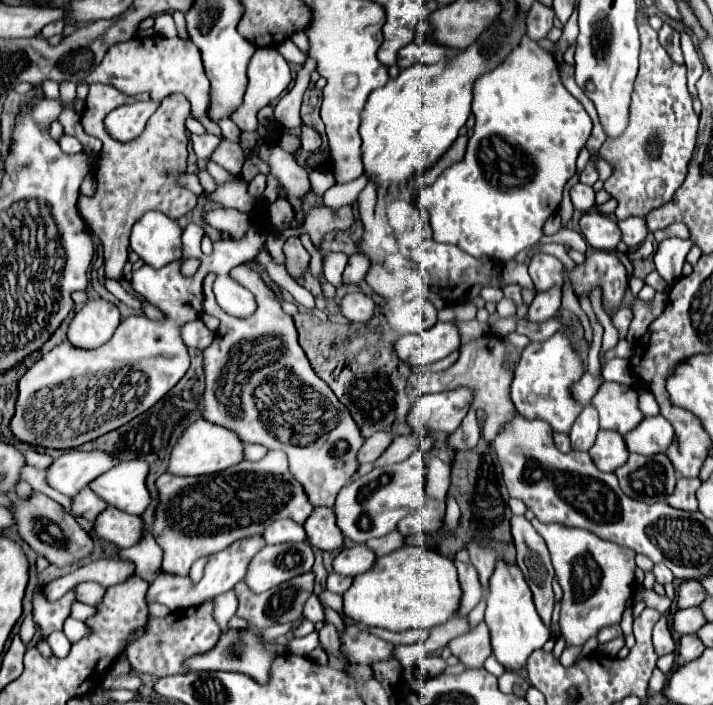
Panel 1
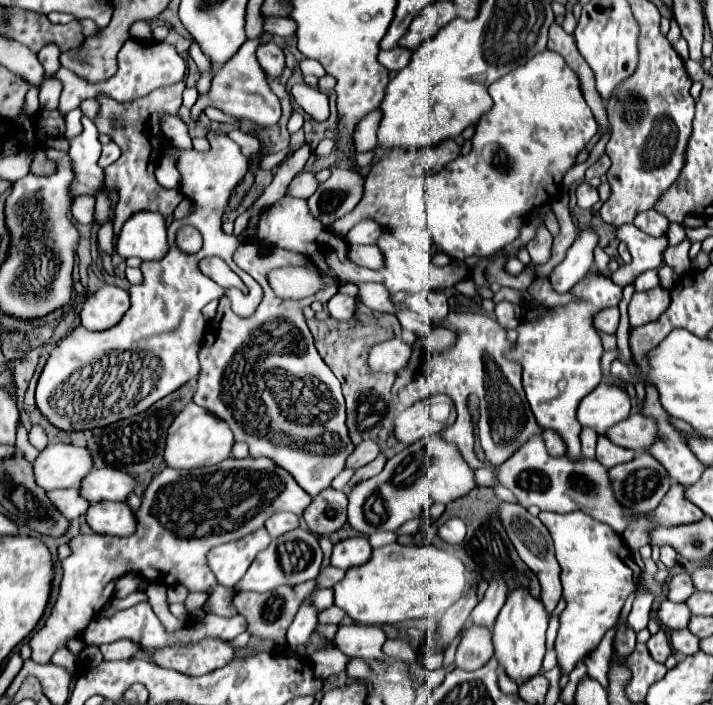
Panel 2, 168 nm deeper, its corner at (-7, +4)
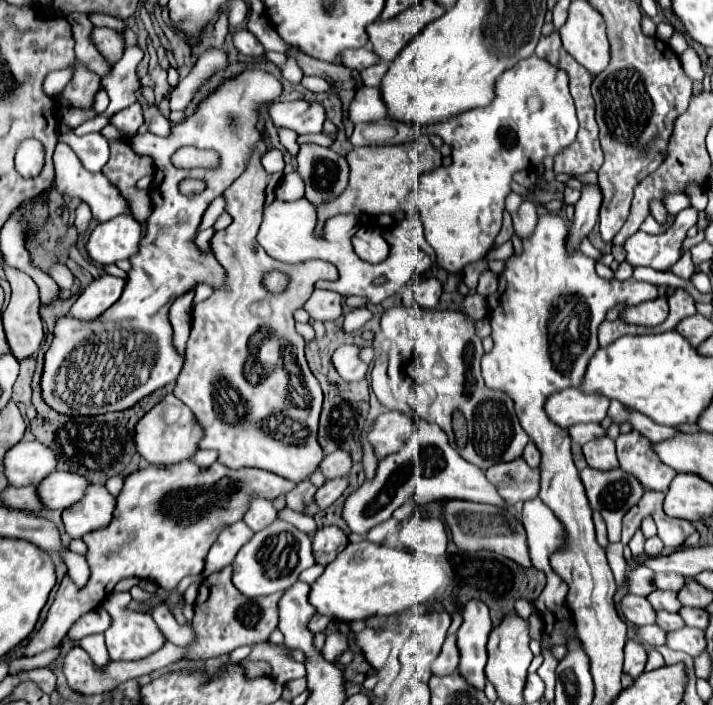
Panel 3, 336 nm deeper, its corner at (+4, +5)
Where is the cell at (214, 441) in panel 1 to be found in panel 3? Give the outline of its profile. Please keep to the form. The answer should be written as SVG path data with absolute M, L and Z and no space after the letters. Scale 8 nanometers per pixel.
M173 394L165 396L157 402L137 424L135 424L135 444L137 452L149 462L157 466L171 466L183 460L189 460L193 452L197 452L197 442L201 440L203 432L191 414L191 410L177 400Z

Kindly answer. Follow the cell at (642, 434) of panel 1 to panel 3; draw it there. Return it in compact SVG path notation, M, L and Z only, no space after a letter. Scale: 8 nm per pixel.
M573 424L573 428L567 428L567 432L573 444L587 444L593 438L605 436L601 424Z

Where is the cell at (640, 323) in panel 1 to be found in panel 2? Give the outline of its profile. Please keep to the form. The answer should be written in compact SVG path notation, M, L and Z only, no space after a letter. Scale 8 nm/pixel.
M654 287L644 293L634 293L632 301L628 305L628 315L630 315L630 325L640 327L644 323L650 323L658 319L670 305L670 291L662 287Z

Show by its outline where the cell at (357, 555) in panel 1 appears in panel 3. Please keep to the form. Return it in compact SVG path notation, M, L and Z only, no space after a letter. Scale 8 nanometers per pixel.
M323 526L313 534L313 556L315 562L327 566L333 558L349 544L347 536L337 526Z

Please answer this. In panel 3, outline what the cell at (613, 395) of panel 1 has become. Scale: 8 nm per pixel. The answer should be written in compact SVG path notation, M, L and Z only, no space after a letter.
M579 388L555 392L545 402L545 412L551 422L569 428L575 422L601 422L607 416L609 398L601 394L585 394Z

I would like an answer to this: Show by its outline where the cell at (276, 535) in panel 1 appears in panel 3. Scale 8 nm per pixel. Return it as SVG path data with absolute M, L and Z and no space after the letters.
M253 498L245 516L243 516L243 522L253 530L253 532L259 532L263 530L265 526L269 526L273 520L277 520L277 510L275 506L269 502L269 500L261 500L261 498Z

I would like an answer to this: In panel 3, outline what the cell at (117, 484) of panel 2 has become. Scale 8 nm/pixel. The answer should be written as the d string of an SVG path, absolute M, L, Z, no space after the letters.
M51 472L45 480L41 480L41 486L37 486L37 496L45 508L65 510L83 498L87 484L89 482L79 474Z

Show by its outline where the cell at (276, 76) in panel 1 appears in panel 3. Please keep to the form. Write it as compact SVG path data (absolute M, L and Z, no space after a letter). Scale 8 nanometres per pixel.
M249 30L235 32L233 34L233 44L245 56L261 56L265 52L265 48L261 46L261 42Z

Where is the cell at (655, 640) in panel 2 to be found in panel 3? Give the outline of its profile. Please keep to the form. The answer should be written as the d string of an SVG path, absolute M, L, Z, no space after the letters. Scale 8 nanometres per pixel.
M627 640L627 644L625 644L625 666L623 666L623 672L631 674L633 678L637 678L643 672L645 662L647 662L645 648L639 642L635 642L635 640Z

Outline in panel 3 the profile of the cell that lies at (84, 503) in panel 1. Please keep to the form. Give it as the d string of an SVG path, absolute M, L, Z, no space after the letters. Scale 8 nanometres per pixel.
M9 486L5 492L1 492L1 502L7 508L15 508L15 510L41 510L41 500L37 496L37 488L35 486L25 486L25 488L15 488Z

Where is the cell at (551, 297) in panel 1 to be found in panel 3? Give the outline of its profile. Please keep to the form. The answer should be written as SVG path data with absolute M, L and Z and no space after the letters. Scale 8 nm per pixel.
M583 184L581 198L575 204L575 222L569 232L569 248L577 250L581 238L589 236L591 228L597 224L599 208L603 202L603 194L599 184Z

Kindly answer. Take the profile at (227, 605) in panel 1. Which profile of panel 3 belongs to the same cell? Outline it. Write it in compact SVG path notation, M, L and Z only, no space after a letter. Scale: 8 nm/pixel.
M191 460L173 466L147 466L123 478L121 494L109 526L85 534L81 540L87 544L87 562L91 578L83 590L65 578L57 590L55 602L49 608L47 620L41 630L27 644L25 656L39 654L57 646L73 622L95 610L103 602L103 594L113 592L115 584L123 578L137 576L153 580L167 590L167 580L181 580L183 574L201 574L207 550L217 540L217 534L243 518L245 508L253 496L275 500L279 494L293 490L293 482L273 472L259 468L231 470L215 462L209 468L199 468Z

